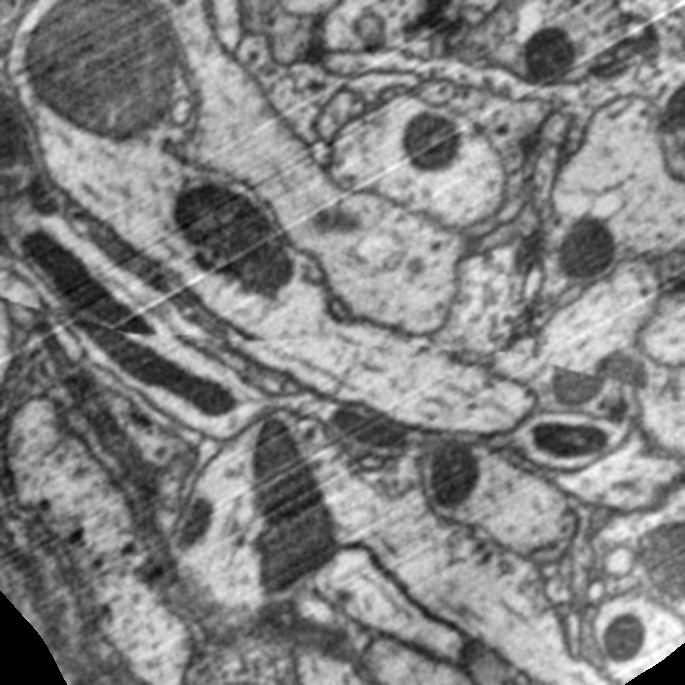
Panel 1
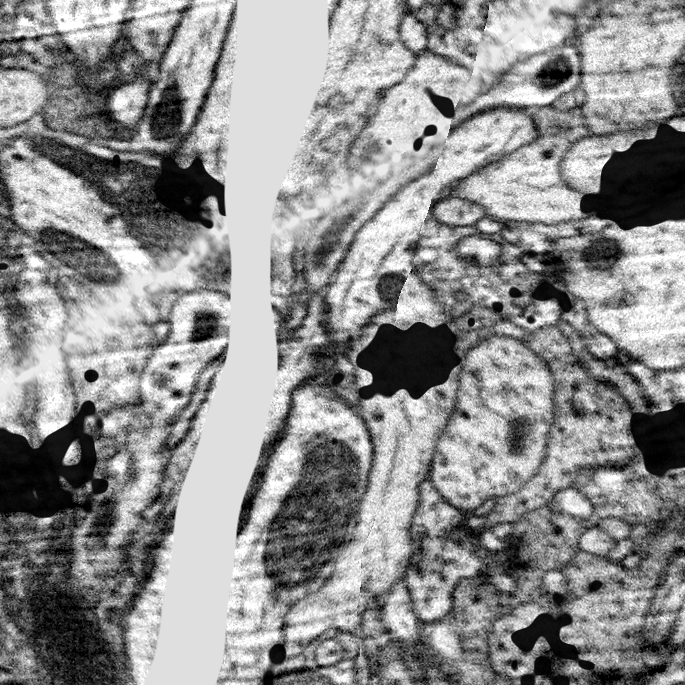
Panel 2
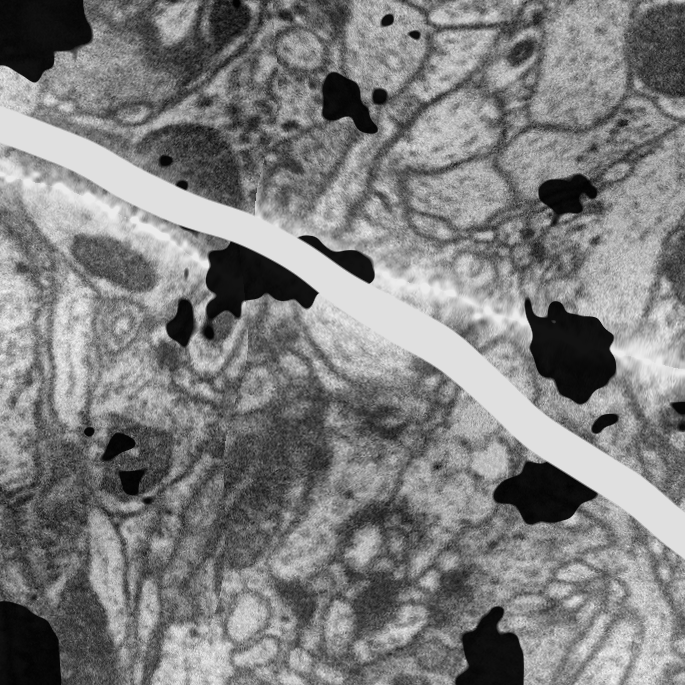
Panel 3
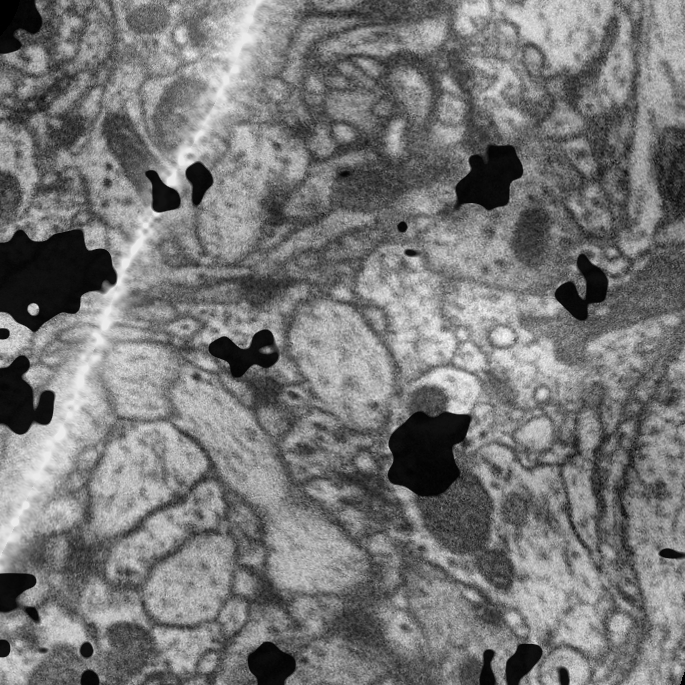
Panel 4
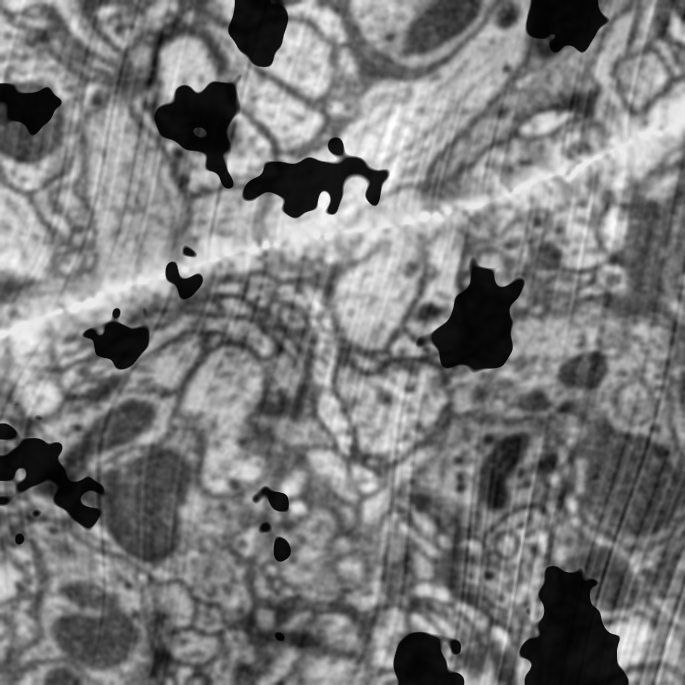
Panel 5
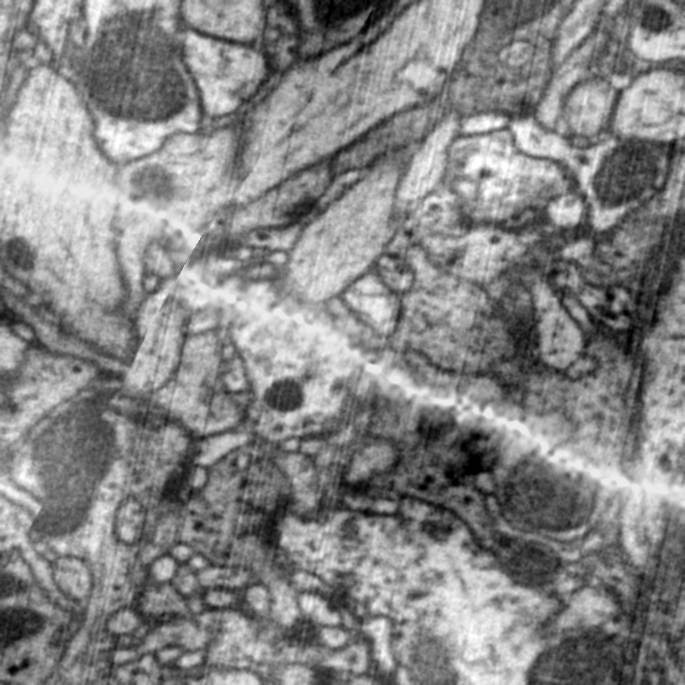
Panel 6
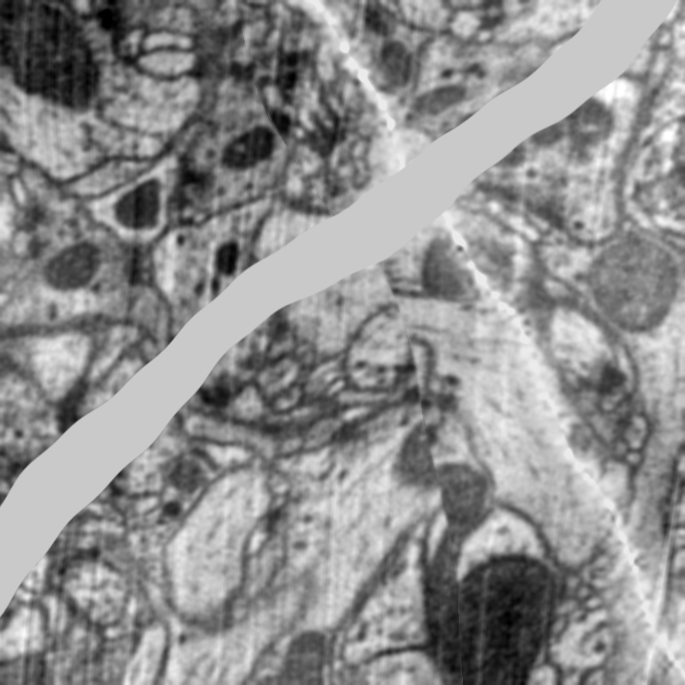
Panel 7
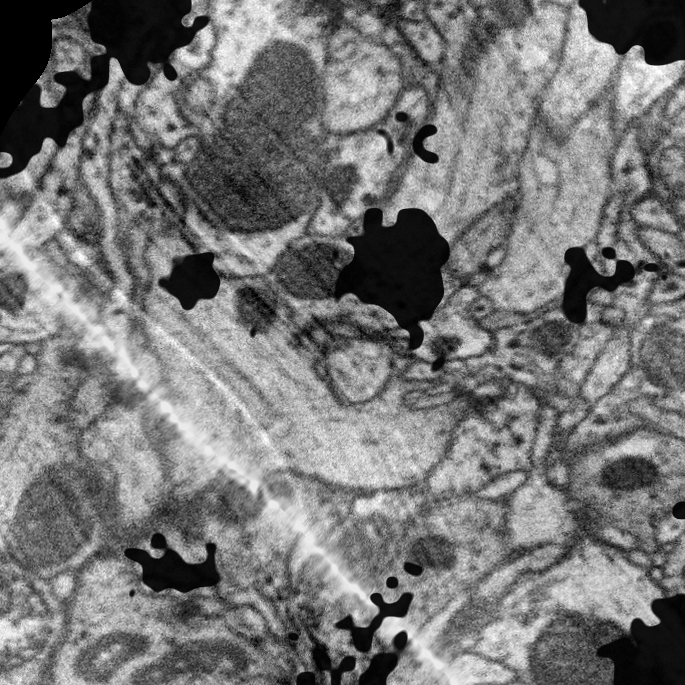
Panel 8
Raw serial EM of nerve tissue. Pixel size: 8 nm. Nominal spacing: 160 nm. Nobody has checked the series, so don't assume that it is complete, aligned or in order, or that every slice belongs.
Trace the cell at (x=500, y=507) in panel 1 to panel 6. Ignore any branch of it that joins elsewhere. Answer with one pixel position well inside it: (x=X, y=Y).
(x=218, y=2)

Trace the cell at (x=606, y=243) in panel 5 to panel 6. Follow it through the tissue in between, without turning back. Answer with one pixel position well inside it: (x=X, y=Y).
(x=566, y=211)

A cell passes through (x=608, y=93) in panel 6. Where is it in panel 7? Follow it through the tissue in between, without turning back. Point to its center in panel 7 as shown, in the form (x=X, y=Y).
(x=26, y=634)

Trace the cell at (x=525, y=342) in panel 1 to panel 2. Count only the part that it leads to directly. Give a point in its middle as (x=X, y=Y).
(x=455, y=211)

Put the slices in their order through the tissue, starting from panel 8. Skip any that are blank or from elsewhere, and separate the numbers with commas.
8, 7, 6, 5, 4, 3, 2, 1

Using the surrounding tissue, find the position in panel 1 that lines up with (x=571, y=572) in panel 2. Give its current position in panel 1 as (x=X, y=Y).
(x=395, y=15)

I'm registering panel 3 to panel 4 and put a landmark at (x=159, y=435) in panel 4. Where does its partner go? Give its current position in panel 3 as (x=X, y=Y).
(x=469, y=151)

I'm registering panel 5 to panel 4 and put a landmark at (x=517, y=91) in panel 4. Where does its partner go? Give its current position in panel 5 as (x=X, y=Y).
(x=458, y=600)

